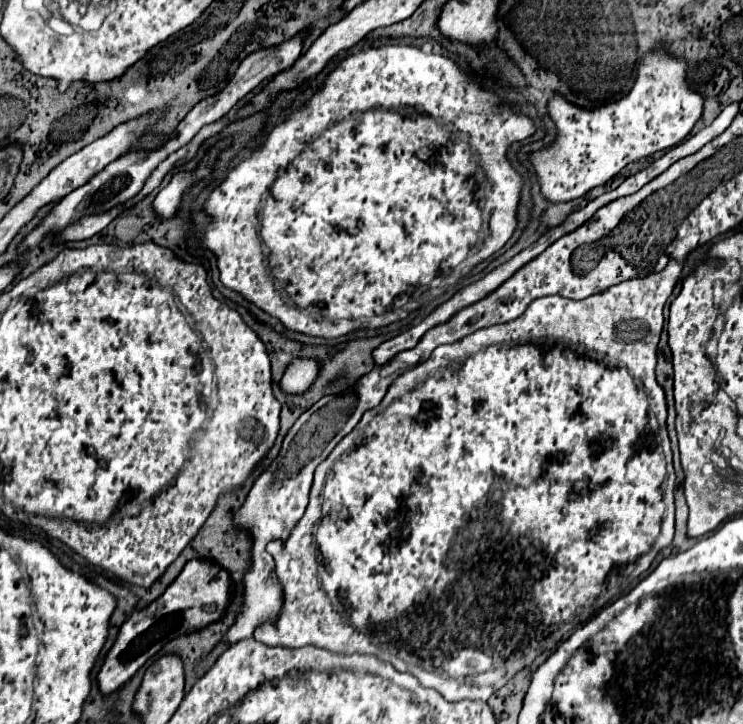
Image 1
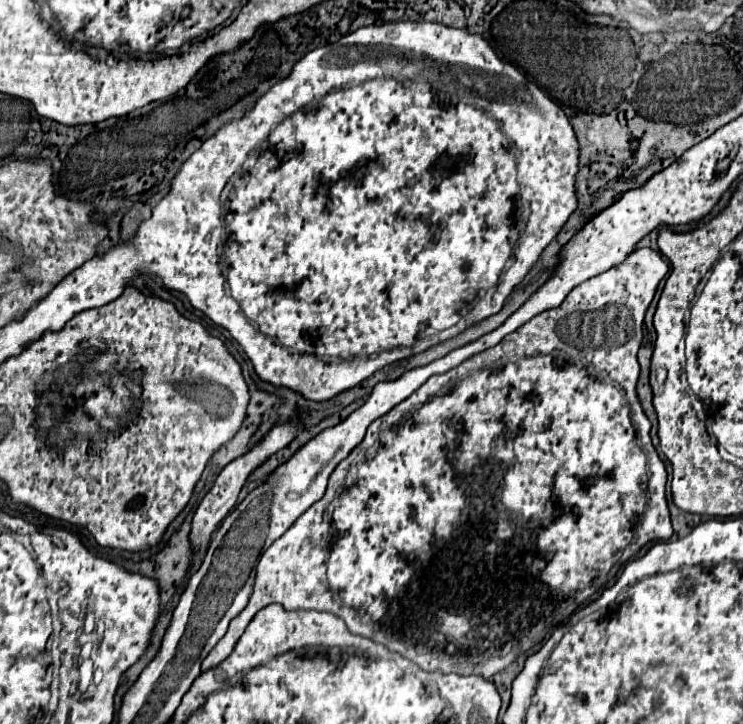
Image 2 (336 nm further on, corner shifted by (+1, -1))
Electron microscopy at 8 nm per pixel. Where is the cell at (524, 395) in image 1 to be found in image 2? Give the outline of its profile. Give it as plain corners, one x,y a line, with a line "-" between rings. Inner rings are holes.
648,247
636,249
626,259
626,263
620,263
620,267
612,267
610,271
588,279
584,285
578,285
560,307
538,313
534,319
530,319
528,323
518,327
514,333
506,335
506,339
502,339
502,343
498,343
498,347
492,347
490,351
486,351
486,355
482,351
482,355
474,355
474,359
466,359
466,363
458,365
454,371
448,371
446,375
430,377
422,385
422,391
414,391
414,395
410,395
410,399
406,399
406,403
400,403
398,407
394,407
390,411
390,415
384,415
382,419
378,419
370,427
370,433
368,433
368,437
372,437
372,439
376,437
374,443
372,445
370,445
370,441
360,443
360,447
356,451
352,451
334,469
324,497
320,501
316,501
310,509
306,509
298,517
294,527
290,527
290,531
286,531
286,535
282,535
262,555
262,561
258,563
258,579
254,583
254,595
250,597
250,603
246,605
242,615
238,615
238,619
234,619
234,623
230,623
228,633
220,639
220,643
216,643
214,651
210,651
210,655
202,661
202,671
218,665
222,659
226,659
226,655
230,655
232,647
244,633
246,625
252,621
252,617
260,609
264,609
266,605
272,605
272,603
280,603
280,605
284,605
284,609
290,609
290,611
292,609
330,611
330,613
338,615
340,619
344,619
352,633
368,637
376,643
382,643
386,649
400,653
402,657
420,665
420,669
424,669
424,671
482,675
484,679
490,679
492,675
496,675
502,669
506,669
508,665
512,665
522,653
526,653
526,651
534,649
538,643
542,643
558,627
558,623
564,623
566,619
570,619
570,615
578,607
582,607
590,597
594,597
600,589
604,589
608,583
608,573
620,561
624,549
630,543
634,545
630,545
626,549
628,559
632,555
636,555
650,541
670,539
674,529
672,529
668,501
666,501
666,467
652,444
650,436
652,425
648,421
646,413
642,411
642,405
640,405
640,399
636,393
636,383
638,383
638,373
640,373
636,355
638,355
638,349
640,349
640,343
644,337
642,323
644,323
646,309
654,299
656,287
658,287
660,279
664,279
666,271
668,271
668,263
662,259
662,255
658,251
648,249
-
546,353
550,353
550,355
546,355
-
512,355
518,355
522,359
510,359
510,363
494,363
500,359
508,359
-
474,367
482,367
482,369
474,371
-
466,371
472,371
472,373
462,379
462,375
466,375
-
458,379
462,379
462,381
458,381
-
446,383
456,383
456,387
446,387
-
442,387
444,387
444,393
438,395
438,391
442,391
-
626,399
630,399
630,403
-
412,403
418,403
418,407
412,407
-
378,423
386,423
386,427
382,427
380,435
378,435
-
634,425
638,426
634,427
-
636,428
640,433
640,439
636,435
-
358,451
364,451
364,455
-
646,454
648,464
650,464
648,467
650,483
648,483
648,471
646,471
-
646,483
648,483
647,487
-
326,503
328,503
328,507
326,507
-
324,509
326,509
326,523
324,523
-
645,510
646,515
642,515
-
640,515
642,515
640,532
634,532
640,521
-
326,525
330,529
330,549
328,549
-
326,549
328,549
328,557
326,557
-
574,549
576,549
576,553
574,553
-
326,575
328,575
328,583
326,583
-
332,591
334,591
334,595
332,595
-
334,597
338,597
342,601
336,601

